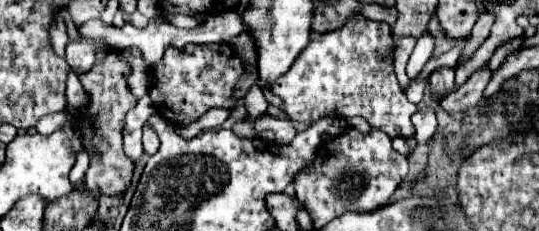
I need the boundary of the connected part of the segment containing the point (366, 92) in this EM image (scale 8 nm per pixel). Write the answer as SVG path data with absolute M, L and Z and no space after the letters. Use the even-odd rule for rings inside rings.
M358 16L342 28L318 36L294 60L290 72L274 82L272 92L284 100L284 112L292 122L310 126L322 118L350 120L360 116L390 138L408 138L414 134L410 116L418 106L408 102L398 86L392 66L390 26L386 22L372 22Z

